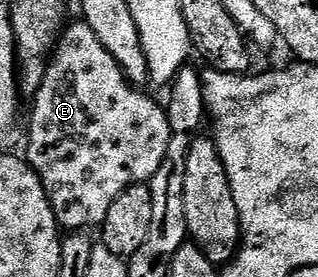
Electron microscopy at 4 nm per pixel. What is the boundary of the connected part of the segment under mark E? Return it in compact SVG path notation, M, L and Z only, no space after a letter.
M84 22L77 23L67 23L62 36L58 40L58 47L54 49L54 54L50 57L50 65L44 74L44 82L40 86L37 96L33 97L34 113L30 116L30 132L28 128L30 145L27 146L26 152L24 151L26 163L42 179L42 185L48 194L50 204L53 206L54 213L58 219L59 229L67 230L66 228L70 228L68 230L71 233L81 233L83 230L90 230L93 224L105 225L112 213L112 202L116 202L116 198L120 198L120 194L124 194L124 190L128 190L134 184L149 182L156 172L160 170L160 164L164 162L164 158L168 154L171 133L165 107L161 103L158 105L148 93L142 92L146 90L131 84L124 74L124 70L116 62L116 58L112 58L112 54L108 54L108 50L104 48L104 42L100 42L100 38L92 32L92 26L88 26Z

